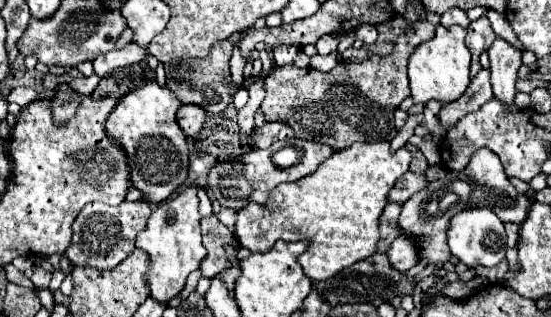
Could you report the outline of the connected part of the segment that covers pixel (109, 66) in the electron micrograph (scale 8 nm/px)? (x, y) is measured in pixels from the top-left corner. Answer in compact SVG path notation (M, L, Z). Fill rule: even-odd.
M128 43L124 49L114 49L106 55L100 55L92 61L94 65L94 73L98 77L106 77L110 71L118 69L118 67L126 67L126 65L132 65L132 63L140 63L144 61L148 55L144 55L144 49L140 49L138 45L134 43Z

